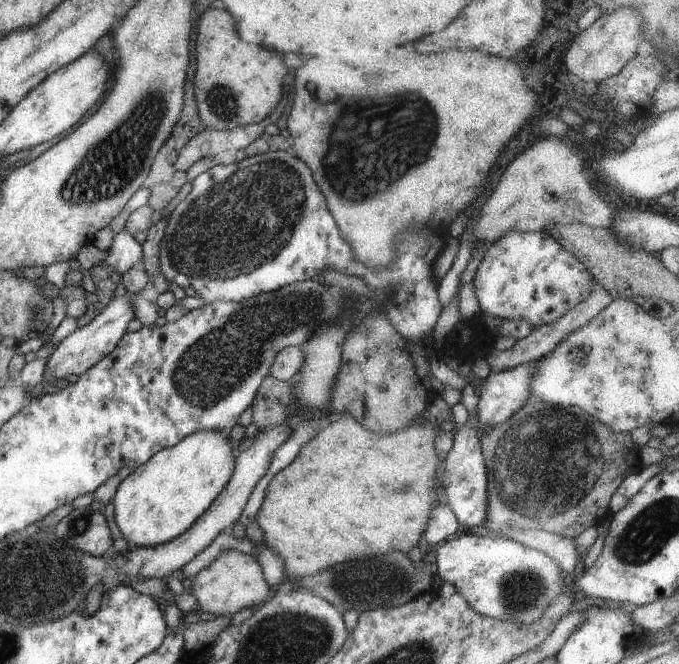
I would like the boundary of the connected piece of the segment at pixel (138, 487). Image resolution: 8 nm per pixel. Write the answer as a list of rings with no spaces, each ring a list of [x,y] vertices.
[[[198,430],[188,434],[174,446],[162,448],[150,460],[138,465],[134,472],[121,480],[114,498],[114,518],[121,536],[133,548],[152,548],[174,540],[198,520],[198,517],[216,500],[222,489],[230,482],[239,451],[230,444],[230,437],[218,430]]]

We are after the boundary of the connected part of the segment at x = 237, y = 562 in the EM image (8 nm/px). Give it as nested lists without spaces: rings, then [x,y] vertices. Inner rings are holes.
[[[235,550],[220,552],[216,560],[187,582],[187,588],[196,597],[199,607],[214,616],[230,616],[246,607],[259,606],[274,592],[258,560],[251,554]]]

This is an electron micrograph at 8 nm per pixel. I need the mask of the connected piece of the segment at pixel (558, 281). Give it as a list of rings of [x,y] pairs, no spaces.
[[[544,231],[538,232],[514,232],[501,236],[485,252],[480,266],[473,278],[476,286],[476,298],[481,308],[481,314],[493,315],[500,319],[509,318],[529,319],[533,330],[541,326],[552,324],[562,318],[566,312],[570,312],[576,304],[584,302],[592,293],[594,276],[588,272],[586,264],[578,260],[574,254],[570,254],[566,248]]]

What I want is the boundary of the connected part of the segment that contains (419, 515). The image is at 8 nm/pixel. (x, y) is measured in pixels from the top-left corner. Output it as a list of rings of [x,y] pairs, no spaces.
[[[344,413],[340,419],[324,425],[307,444],[303,444],[294,461],[270,480],[262,507],[256,515],[264,531],[266,546],[278,552],[290,580],[314,576],[348,560],[384,556],[394,551],[408,554],[414,546],[418,546],[428,528],[432,504],[442,499],[446,501],[442,497],[442,488],[436,490],[436,484],[442,482],[445,459],[438,457],[435,441],[449,428],[422,416],[398,432],[372,432],[350,413]]]

